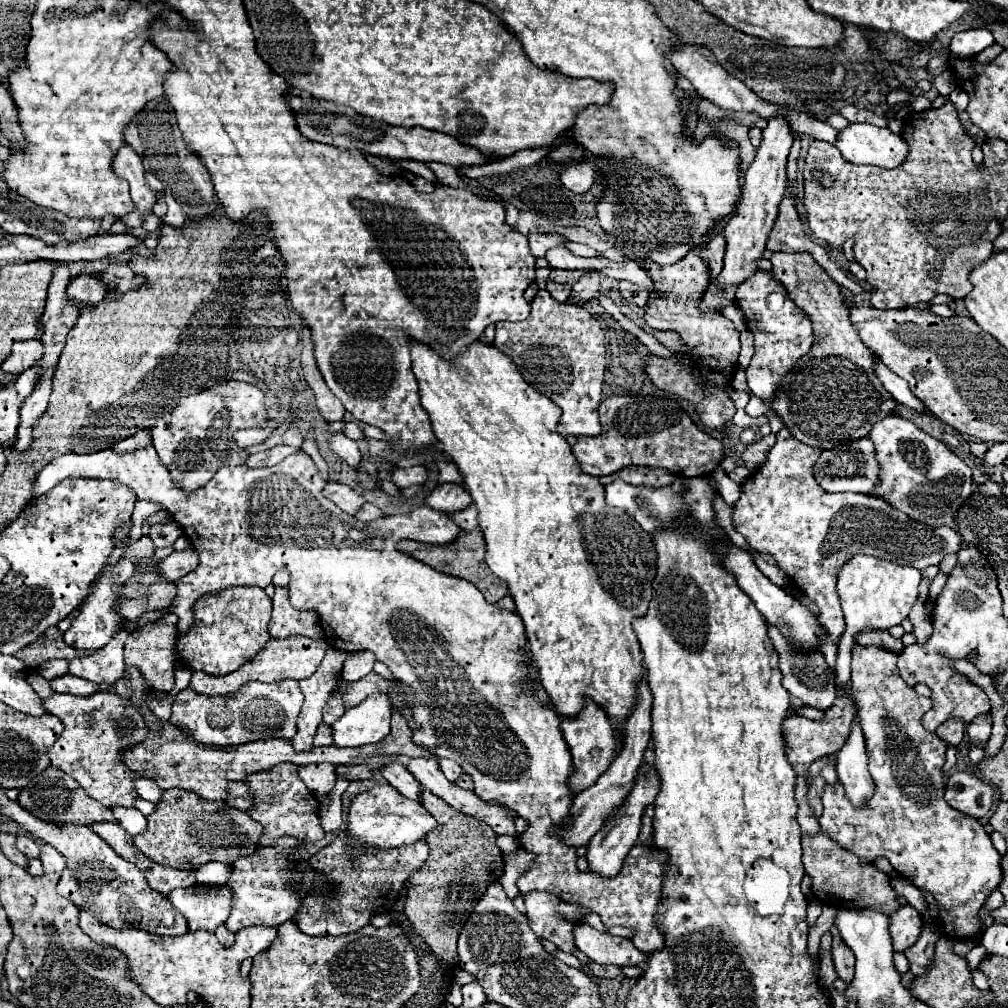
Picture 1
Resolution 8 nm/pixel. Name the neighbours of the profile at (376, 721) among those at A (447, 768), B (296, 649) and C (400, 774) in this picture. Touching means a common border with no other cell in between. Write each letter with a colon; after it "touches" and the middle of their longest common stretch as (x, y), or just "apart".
A: apart
B: apart
C: apart

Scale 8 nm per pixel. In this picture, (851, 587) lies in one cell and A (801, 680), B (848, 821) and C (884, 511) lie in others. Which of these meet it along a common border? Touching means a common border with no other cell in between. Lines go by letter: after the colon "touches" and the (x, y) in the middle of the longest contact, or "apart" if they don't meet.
A: touches (835, 679)
B: touches (850, 667)
C: touches (846, 562)

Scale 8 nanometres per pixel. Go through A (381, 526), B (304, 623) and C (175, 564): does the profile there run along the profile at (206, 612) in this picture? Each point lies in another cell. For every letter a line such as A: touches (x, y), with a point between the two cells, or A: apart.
A: touches (214, 594)
B: touches (269, 619)
C: apart

